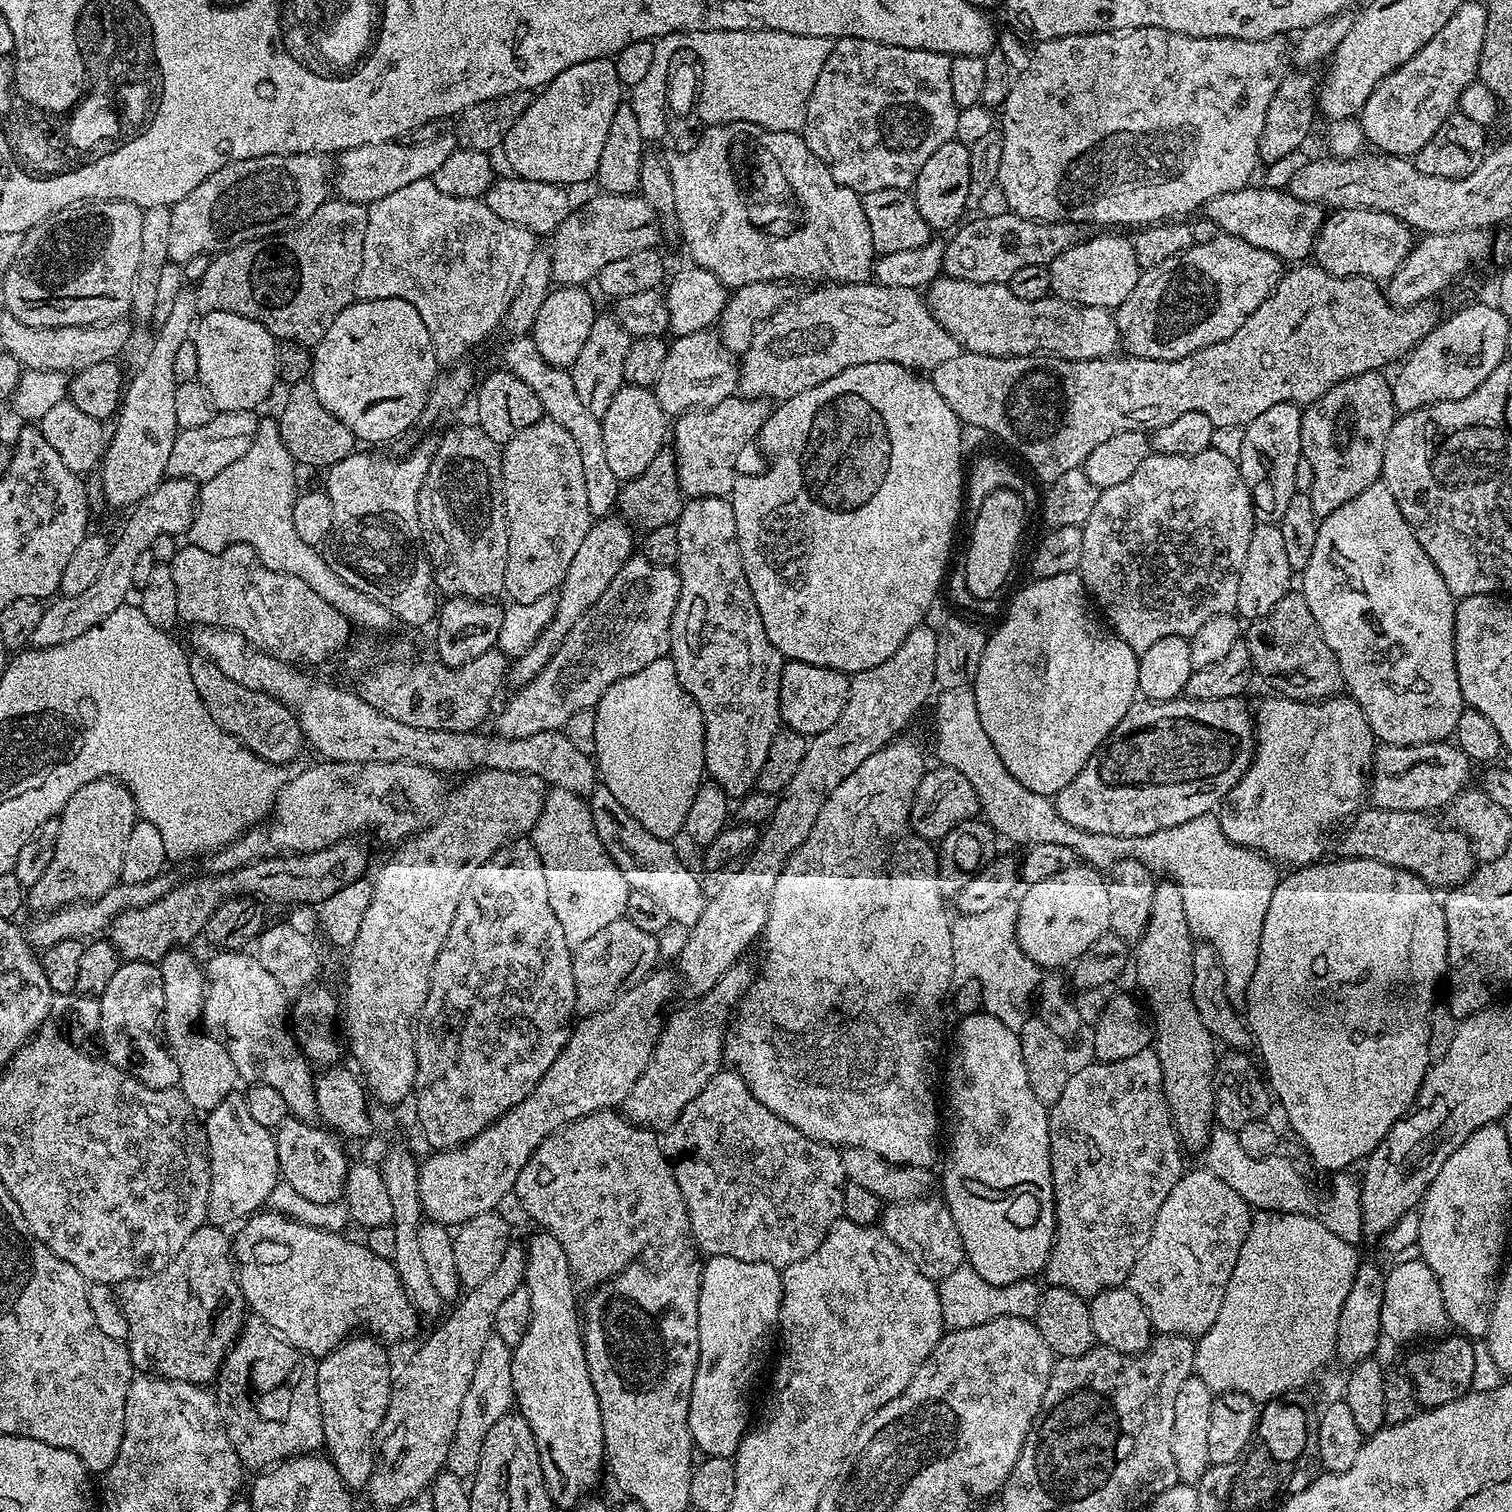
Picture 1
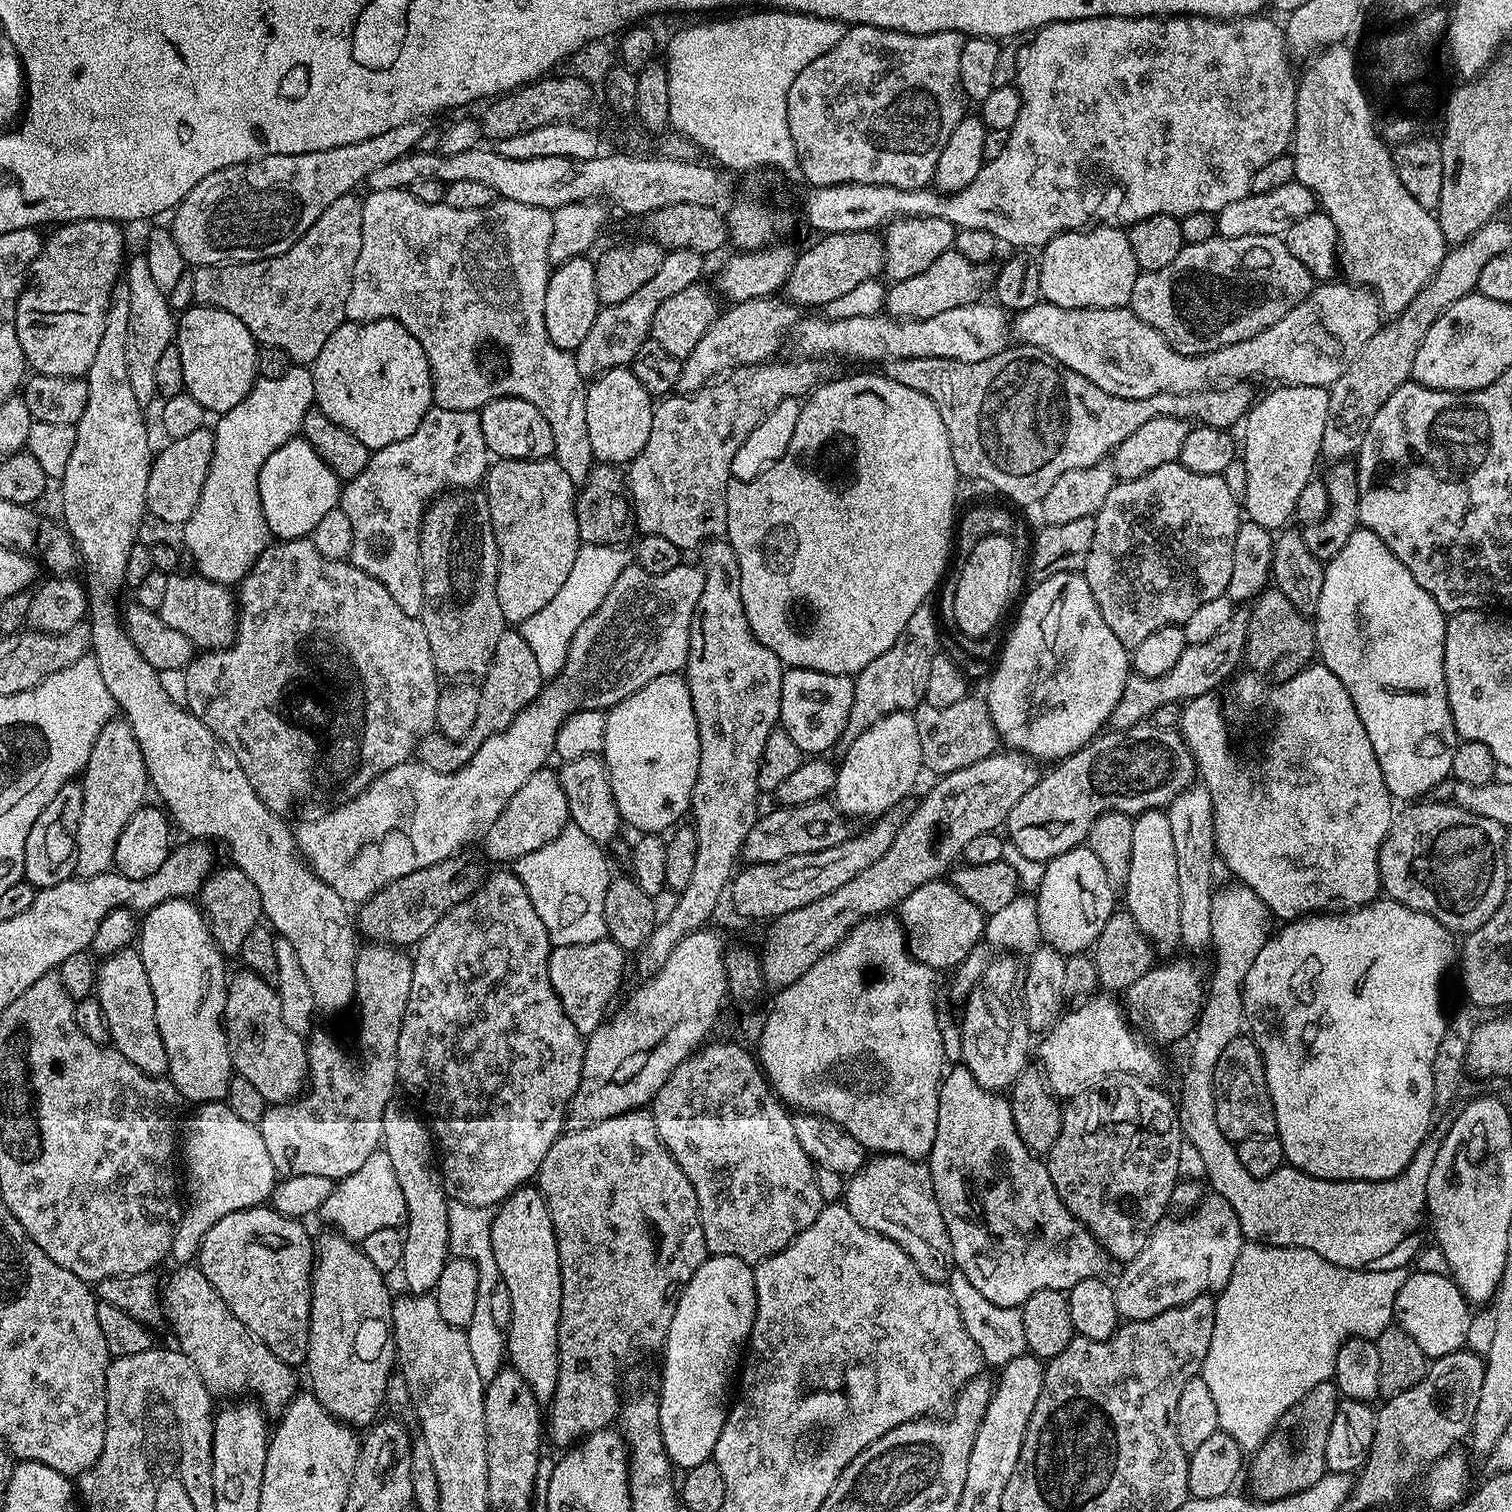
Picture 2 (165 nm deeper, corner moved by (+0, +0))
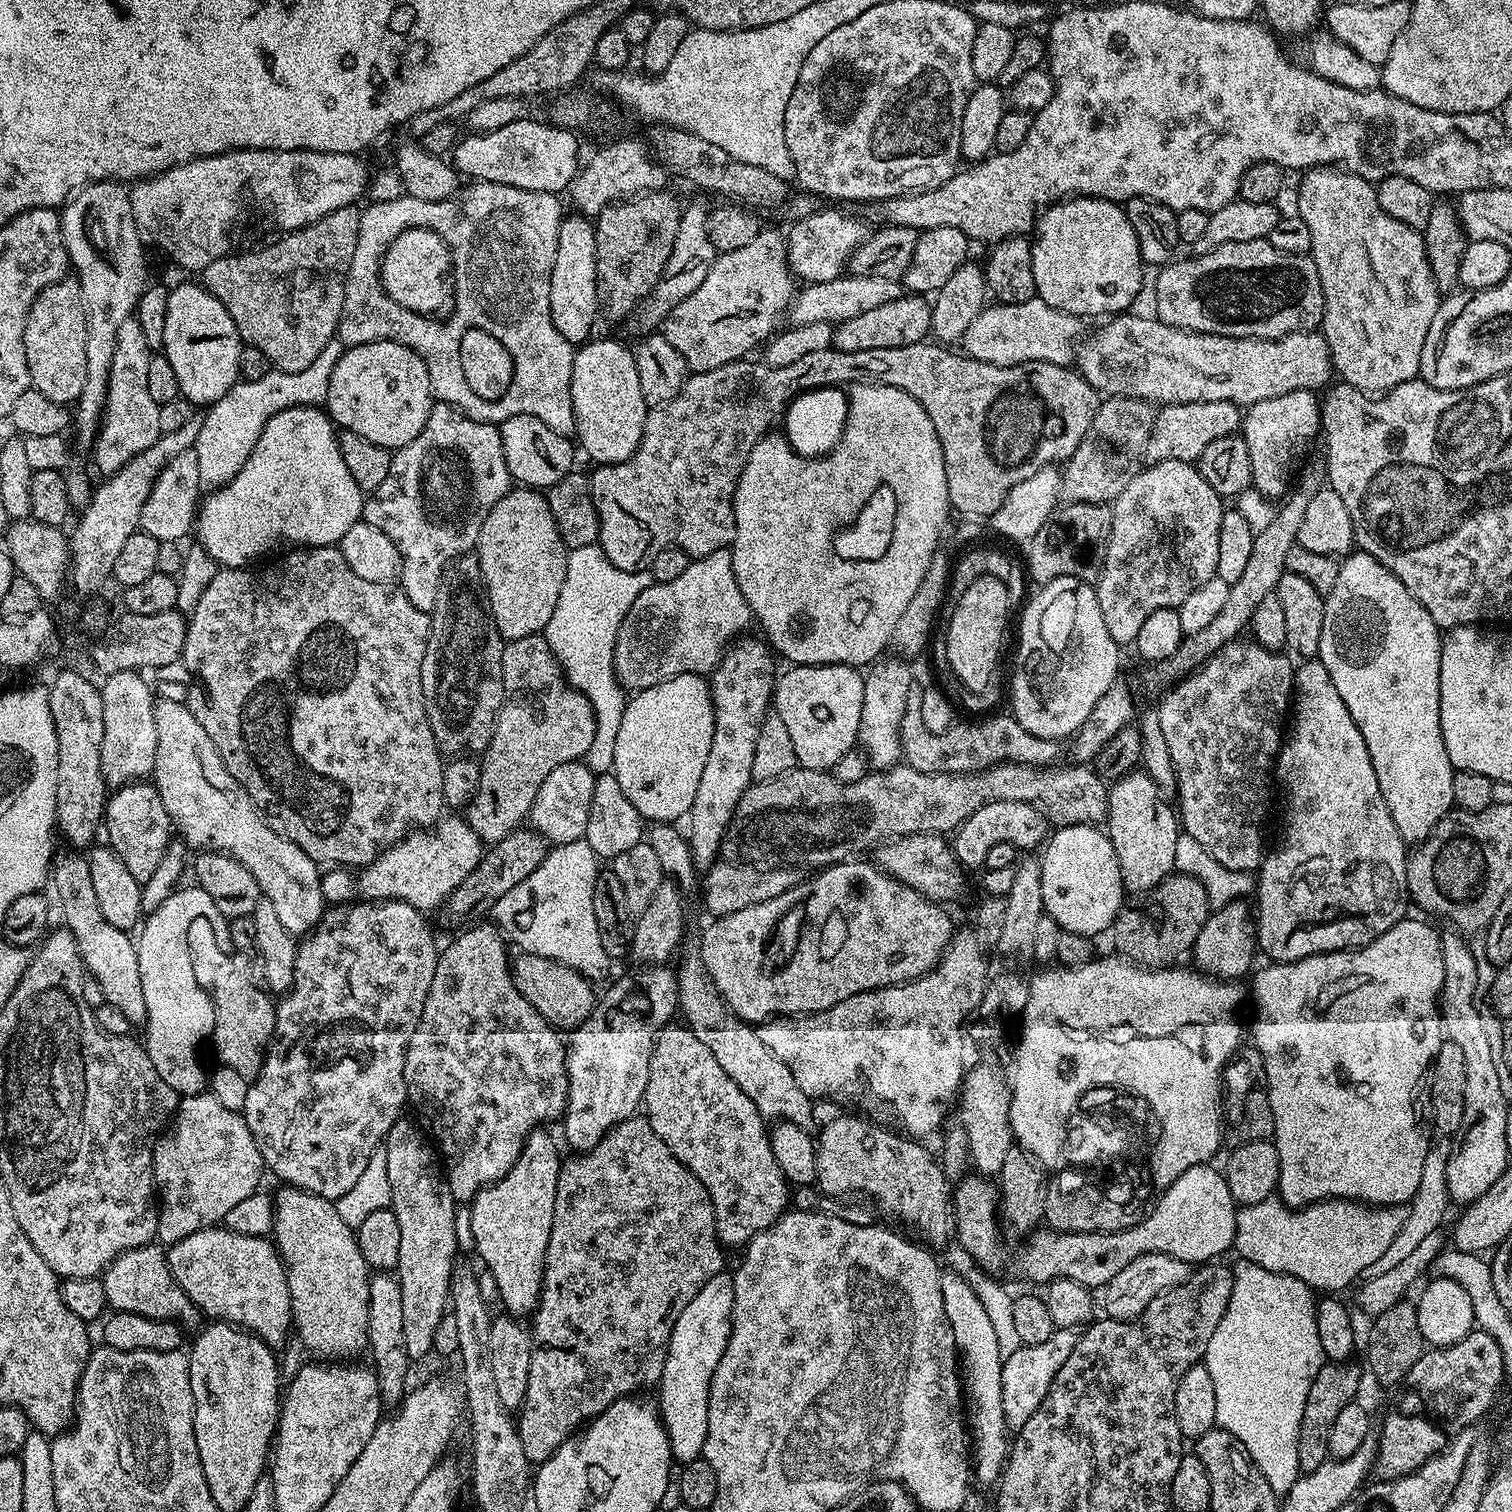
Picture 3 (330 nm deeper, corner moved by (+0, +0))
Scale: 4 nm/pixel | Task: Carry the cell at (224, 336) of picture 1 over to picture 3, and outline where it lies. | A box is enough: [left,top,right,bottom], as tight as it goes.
[162,284,242,406]

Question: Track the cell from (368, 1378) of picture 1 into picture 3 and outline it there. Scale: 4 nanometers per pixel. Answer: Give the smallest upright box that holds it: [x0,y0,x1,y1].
[274,1186,370,1362]

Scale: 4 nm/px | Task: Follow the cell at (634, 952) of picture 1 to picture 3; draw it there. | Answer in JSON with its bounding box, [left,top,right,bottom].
[511,952,597,1030]

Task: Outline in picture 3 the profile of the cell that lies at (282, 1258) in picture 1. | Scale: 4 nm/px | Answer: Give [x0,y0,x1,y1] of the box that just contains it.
[166,1226,294,1350]

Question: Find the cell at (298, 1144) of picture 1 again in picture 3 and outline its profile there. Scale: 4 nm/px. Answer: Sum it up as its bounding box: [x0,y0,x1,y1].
[243,900,438,1201]

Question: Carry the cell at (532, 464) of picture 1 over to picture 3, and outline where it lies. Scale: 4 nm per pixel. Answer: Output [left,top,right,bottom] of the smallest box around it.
[474,486,569,641]

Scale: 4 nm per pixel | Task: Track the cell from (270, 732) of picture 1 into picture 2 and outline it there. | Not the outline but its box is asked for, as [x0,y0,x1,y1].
[183,538,442,814]

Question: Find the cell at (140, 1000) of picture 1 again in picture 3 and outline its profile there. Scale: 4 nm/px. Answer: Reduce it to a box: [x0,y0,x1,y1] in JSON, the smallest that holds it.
[50,850,146,1026]

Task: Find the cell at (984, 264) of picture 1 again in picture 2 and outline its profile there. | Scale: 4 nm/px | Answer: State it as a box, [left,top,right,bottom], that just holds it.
[883,251,994,320]

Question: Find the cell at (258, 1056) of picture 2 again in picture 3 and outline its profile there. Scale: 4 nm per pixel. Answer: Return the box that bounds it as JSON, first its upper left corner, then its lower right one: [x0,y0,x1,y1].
[188,927,276,1082]

